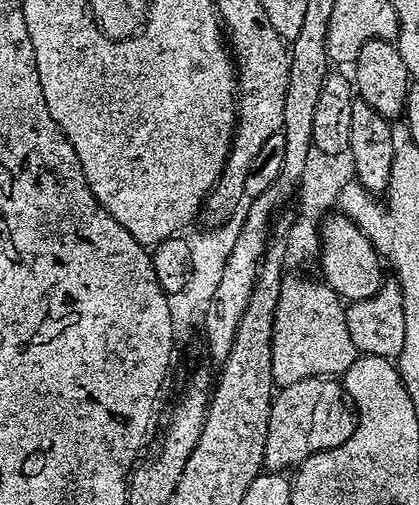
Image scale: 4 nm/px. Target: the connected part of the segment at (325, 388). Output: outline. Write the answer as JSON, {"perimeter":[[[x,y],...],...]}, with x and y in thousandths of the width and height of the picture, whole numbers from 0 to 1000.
{"perimeter":[[[802,747],[735,749],[733,752],[714,752],[704,760],[668,766],[652,782],[647,824],[637,840],[630,929],[642,935],[680,935],[687,933],[687,923],[706,927],[752,895],[809,887],[809,879],[819,879],[842,861],[842,851],[850,846],[852,822],[842,800],[826,782],[821,762]]]}

